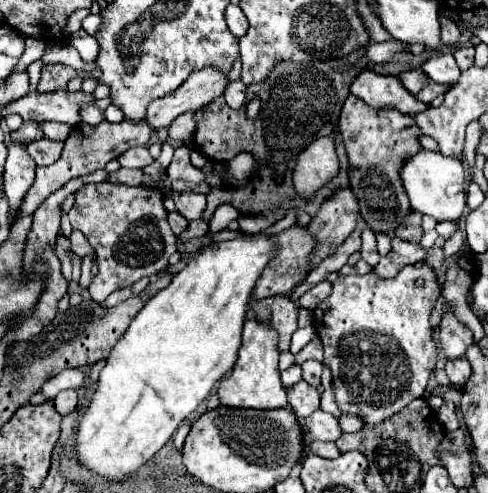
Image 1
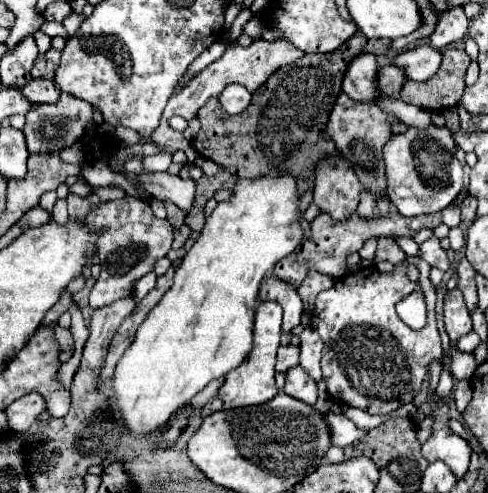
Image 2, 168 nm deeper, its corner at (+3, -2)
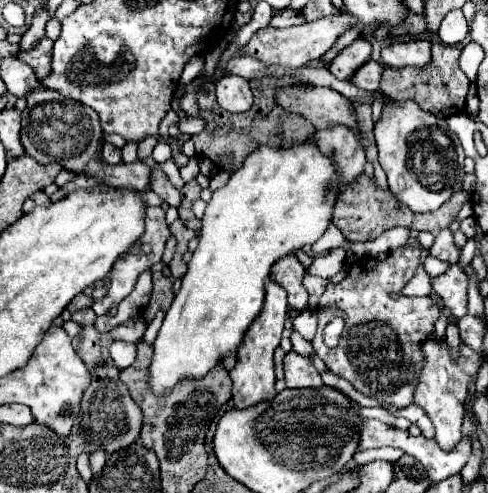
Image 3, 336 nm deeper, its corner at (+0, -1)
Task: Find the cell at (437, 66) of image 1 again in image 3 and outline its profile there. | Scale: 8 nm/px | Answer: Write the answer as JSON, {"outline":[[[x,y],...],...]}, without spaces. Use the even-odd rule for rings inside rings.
{"outline":[[[409,40],[395,42],[381,52],[381,62],[389,68],[427,68],[431,64],[431,42],[429,40]]]}

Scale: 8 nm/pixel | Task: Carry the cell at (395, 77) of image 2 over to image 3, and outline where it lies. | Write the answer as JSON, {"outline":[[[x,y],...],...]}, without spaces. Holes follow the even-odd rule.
{"outline":[[[369,60],[367,64],[363,64],[363,68],[359,68],[359,72],[355,72],[353,76],[353,84],[363,88],[363,90],[379,90],[379,82],[381,82],[381,76],[383,76],[383,64],[375,62],[375,60]]]}

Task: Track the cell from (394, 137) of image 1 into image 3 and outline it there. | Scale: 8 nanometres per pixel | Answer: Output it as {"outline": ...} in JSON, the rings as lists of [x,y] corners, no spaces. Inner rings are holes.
{"outline":[[[285,88],[277,96],[277,104],[307,116],[317,130],[341,124],[361,134],[353,102],[331,88]]]}

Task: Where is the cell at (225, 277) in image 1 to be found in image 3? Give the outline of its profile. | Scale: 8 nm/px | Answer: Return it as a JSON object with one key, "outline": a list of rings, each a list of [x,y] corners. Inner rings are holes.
{"outline":[[[297,144],[287,152],[261,146],[243,162],[243,168],[231,174],[229,182],[213,194],[203,216],[199,246],[189,260],[181,290],[167,310],[153,342],[153,362],[149,366],[147,384],[155,396],[171,394],[175,384],[183,380],[205,378],[207,372],[211,372],[227,354],[239,350],[247,328],[263,308],[265,280],[269,278],[271,266],[305,244],[317,242],[327,230],[337,196],[329,186],[335,182],[339,182],[339,178],[331,160],[323,156],[315,144]]]}

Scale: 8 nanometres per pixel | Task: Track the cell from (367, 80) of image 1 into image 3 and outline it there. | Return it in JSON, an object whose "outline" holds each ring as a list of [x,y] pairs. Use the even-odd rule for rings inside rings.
{"outline":[[[357,38],[351,46],[347,46],[335,56],[329,72],[339,80],[351,80],[367,60],[371,60],[371,44],[363,38]]]}

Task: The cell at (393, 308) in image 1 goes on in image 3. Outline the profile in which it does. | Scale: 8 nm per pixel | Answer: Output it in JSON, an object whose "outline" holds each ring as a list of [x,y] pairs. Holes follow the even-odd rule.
{"outline":[[[403,246],[383,262],[375,258],[357,260],[339,284],[327,284],[317,306],[319,328],[313,338],[317,356],[333,374],[349,380],[361,394],[395,408],[405,408],[413,402],[419,372],[425,366],[423,340],[435,330],[439,318],[439,308],[431,298],[401,294],[401,288],[413,278],[419,266],[419,254],[419,248]],[[333,318],[343,318],[345,330],[339,344],[327,348],[323,344],[323,330]]]}

